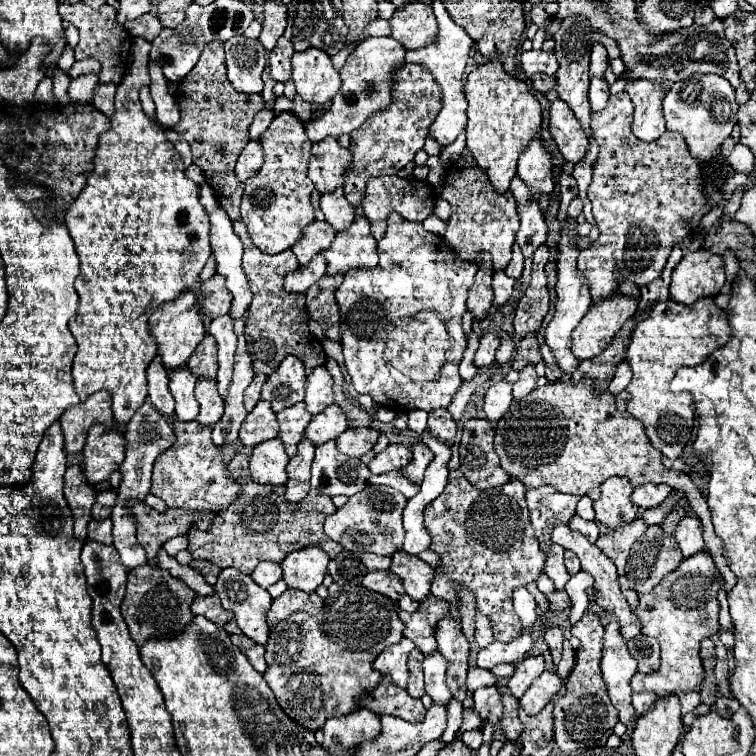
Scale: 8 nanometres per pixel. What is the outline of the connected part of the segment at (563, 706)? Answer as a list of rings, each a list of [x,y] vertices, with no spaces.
[[[586,612],[582,620],[578,620],[570,628],[572,636],[580,640],[580,648],[576,650],[576,666],[572,674],[566,678],[566,694],[554,704],[554,740],[558,748],[566,754],[574,750],[586,750],[604,746],[608,736],[612,734],[614,724],[618,722],[618,712],[612,706],[606,684],[600,672],[600,656],[602,656],[602,636],[604,628],[600,624],[600,616],[594,612]]]

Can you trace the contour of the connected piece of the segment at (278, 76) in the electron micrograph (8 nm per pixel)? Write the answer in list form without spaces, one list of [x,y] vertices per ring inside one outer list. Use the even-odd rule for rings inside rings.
[[[280,38],[276,48],[270,52],[270,76],[278,82],[288,82],[290,80],[290,58],[294,54],[294,46],[288,38]]]

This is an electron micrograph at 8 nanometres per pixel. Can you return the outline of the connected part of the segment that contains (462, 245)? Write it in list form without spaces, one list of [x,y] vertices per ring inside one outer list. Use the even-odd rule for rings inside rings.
[[[464,148],[462,156],[454,166],[448,166],[444,186],[440,192],[440,198],[446,200],[452,206],[452,216],[448,220],[448,230],[444,234],[444,240],[452,250],[458,252],[463,260],[472,260],[481,252],[492,256],[492,270],[500,272],[506,268],[512,256],[512,244],[520,226],[520,218],[516,212],[516,200],[512,192],[498,194],[494,186],[490,184],[484,170],[480,170],[470,154],[468,148]]]

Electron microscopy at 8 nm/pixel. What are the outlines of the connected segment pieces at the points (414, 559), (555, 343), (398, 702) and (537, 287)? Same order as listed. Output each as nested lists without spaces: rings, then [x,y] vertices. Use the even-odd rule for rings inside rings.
[[[406,552],[392,554],[392,566],[390,570],[400,576],[406,594],[420,602],[430,594],[430,584],[434,580],[434,568],[422,562],[418,556],[410,556]]]
[[[568,218],[568,230],[566,232],[560,232],[560,242],[558,242],[558,248],[560,248],[560,258],[556,262],[558,266],[558,282],[556,282],[556,304],[554,304],[554,314],[552,314],[552,320],[548,322],[546,326],[546,332],[544,332],[544,342],[550,346],[554,358],[556,358],[556,364],[558,368],[562,370],[562,374],[572,374],[576,372],[578,368],[578,360],[572,356],[570,352],[570,334],[572,330],[580,324],[580,320],[584,318],[584,314],[588,312],[590,308],[590,292],[588,292],[588,282],[582,280],[578,276],[578,270],[576,270],[576,258],[578,258],[578,248],[576,248],[576,240],[578,240],[578,234],[576,234],[576,220],[574,218]]]
[[[384,676],[382,682],[372,690],[364,692],[364,696],[358,696],[360,708],[366,708],[374,714],[392,714],[408,722],[420,722],[424,720],[424,706],[420,700],[408,696],[404,688],[392,682],[390,676]]]
[[[540,244],[532,256],[532,282],[526,288],[514,312],[514,332],[520,336],[528,332],[532,334],[538,332],[550,308],[546,276],[544,276],[544,266],[548,264],[548,258],[550,258],[550,248],[546,244]]]

